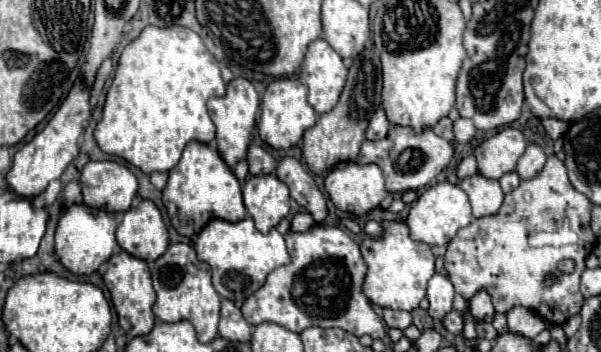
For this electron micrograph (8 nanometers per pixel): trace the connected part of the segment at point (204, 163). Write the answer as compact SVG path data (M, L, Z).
M198 141L186 145L180 163L170 171L168 183L162 191L162 203L166 207L170 225L178 231L178 235L190 239L194 239L210 223L210 219L236 223L246 217L240 183L234 177L232 169L224 163L216 149Z

